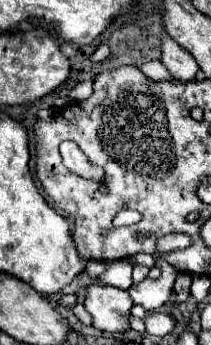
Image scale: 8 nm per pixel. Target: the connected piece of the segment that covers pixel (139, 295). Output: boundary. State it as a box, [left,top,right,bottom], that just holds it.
[127,253,178,312]

